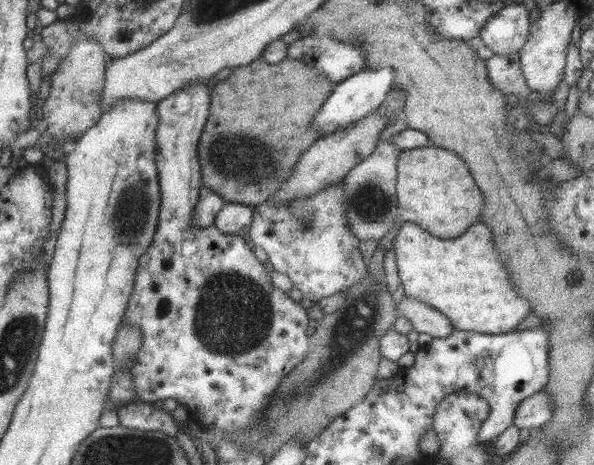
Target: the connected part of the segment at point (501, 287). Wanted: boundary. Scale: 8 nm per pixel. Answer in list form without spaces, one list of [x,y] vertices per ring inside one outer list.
[[[402,222],[392,242],[398,277],[404,296],[416,299],[442,313],[454,329],[479,333],[506,333],[514,331],[516,324],[530,314],[528,300],[520,298],[504,264],[496,262],[496,250],[492,244],[492,234],[482,222],[472,224],[467,230],[452,239],[431,236],[426,230],[410,222]]]

